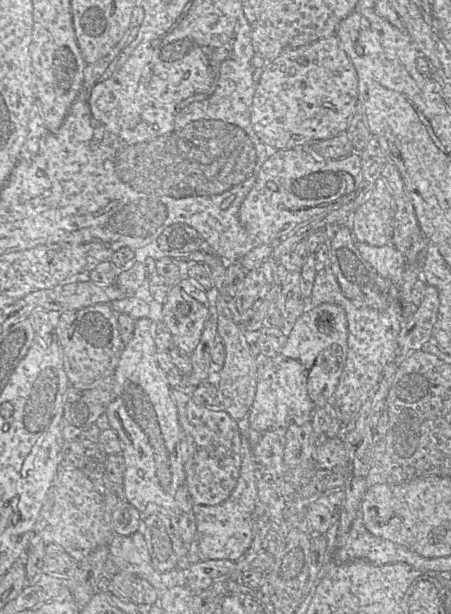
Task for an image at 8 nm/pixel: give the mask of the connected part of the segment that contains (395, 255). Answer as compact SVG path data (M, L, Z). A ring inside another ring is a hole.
M356 241L356 247L363 258L375 268L379 275L389 279L401 288L406 261L393 243L377 247Z

